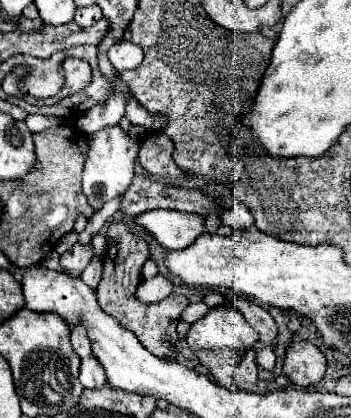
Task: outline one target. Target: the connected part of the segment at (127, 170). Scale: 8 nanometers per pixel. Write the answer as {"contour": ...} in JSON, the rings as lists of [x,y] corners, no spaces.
{"contour":[[[119,124],[105,126],[89,136],[89,154],[83,168],[83,194],[87,196],[89,204],[95,210],[99,210],[109,198],[125,194],[125,190],[133,180],[133,168],[135,168],[139,146],[141,146],[141,140],[129,138]]]}

